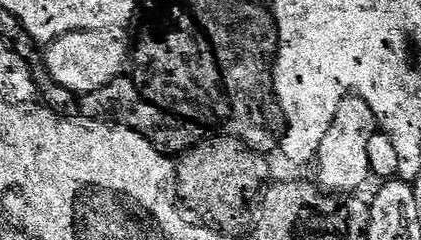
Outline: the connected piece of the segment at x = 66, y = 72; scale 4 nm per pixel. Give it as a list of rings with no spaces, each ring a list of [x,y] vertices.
[[[124,27],[112,30],[78,30],[69,32],[57,40],[46,43],[41,57],[49,76],[58,86],[65,88],[72,96],[92,94],[113,80],[124,77],[129,66],[129,57],[133,44],[132,35],[127,35]]]

